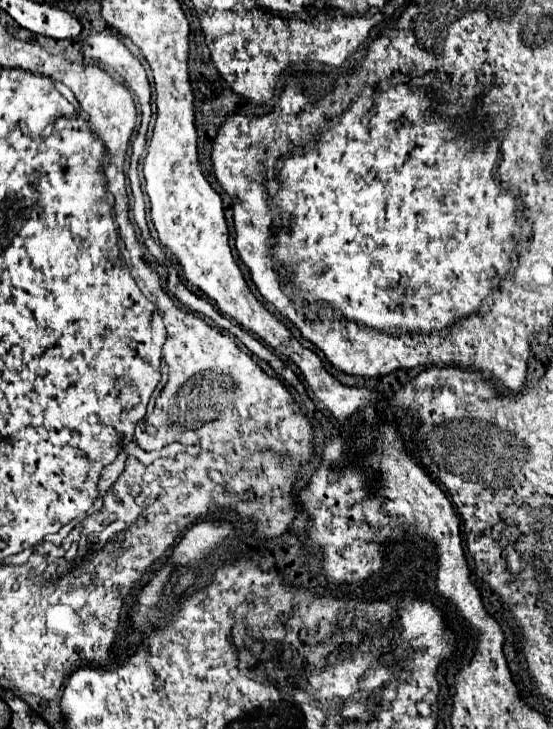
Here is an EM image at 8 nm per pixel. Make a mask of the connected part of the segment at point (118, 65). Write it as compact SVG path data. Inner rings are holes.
M109 32L91 34L83 44L83 56L97 58L103 66L119 74L123 82L129 86L129 90L133 90L135 96L139 98L143 120L141 120L137 138L133 142L133 148L141 150L141 146L145 144L145 132L147 132L147 124L151 116L151 104L149 104L151 88L149 88L149 80L147 80L143 64L127 50L127 46L117 36Z

